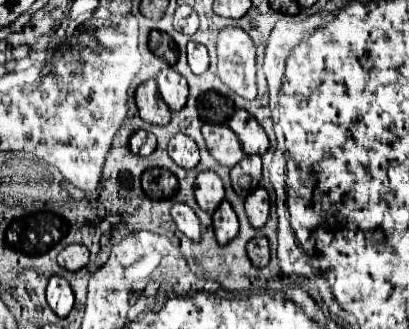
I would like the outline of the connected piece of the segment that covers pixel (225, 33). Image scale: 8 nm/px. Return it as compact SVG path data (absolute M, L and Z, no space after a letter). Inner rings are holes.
M225 27L217 39L219 77L243 99L257 97L255 45L241 27Z

